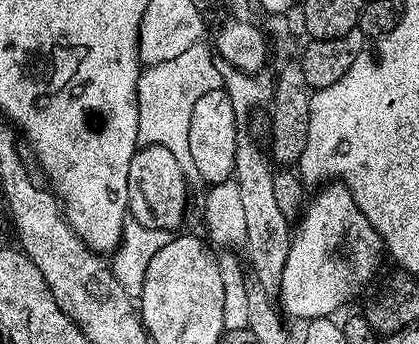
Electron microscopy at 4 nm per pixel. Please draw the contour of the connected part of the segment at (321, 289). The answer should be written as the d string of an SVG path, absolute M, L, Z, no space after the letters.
M331 180L316 190L319 191L312 193L302 208L299 226L297 222L294 227L289 260L285 260L285 272L281 272L277 291L277 298L283 301L288 316L302 320L334 315L334 310L353 301L376 281L375 273L385 259L383 238L377 228L365 220L349 188L338 180Z

